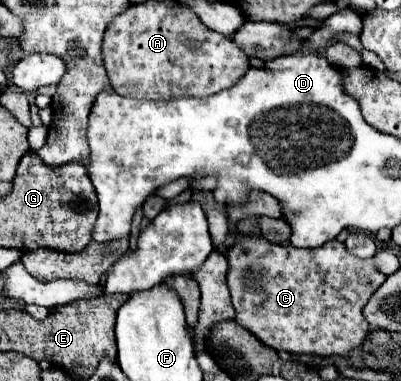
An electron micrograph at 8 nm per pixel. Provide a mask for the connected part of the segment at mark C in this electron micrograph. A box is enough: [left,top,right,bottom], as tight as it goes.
[227,234,385,356]

